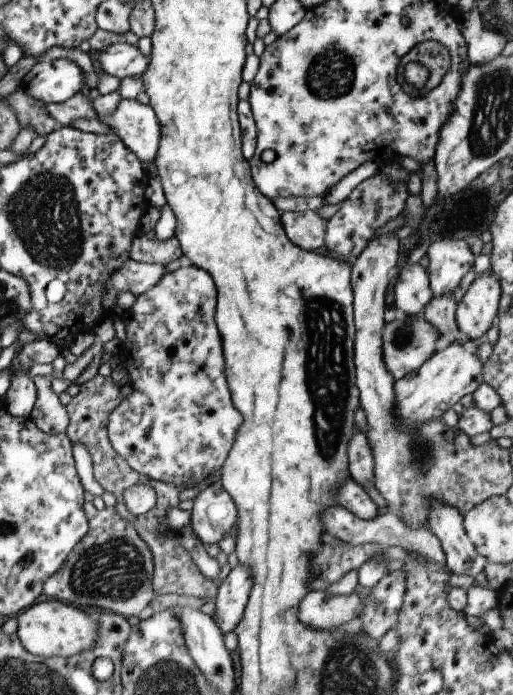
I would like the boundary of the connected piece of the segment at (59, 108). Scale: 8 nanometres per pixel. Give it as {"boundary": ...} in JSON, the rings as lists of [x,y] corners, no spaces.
{"boundary":[[[79,92],[61,103],[48,103],[46,112],[55,123],[55,128],[71,124],[73,120],[90,119],[93,116],[90,101]]]}

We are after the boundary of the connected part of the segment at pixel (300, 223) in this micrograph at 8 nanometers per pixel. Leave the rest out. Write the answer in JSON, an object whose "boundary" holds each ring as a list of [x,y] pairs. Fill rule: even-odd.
{"boundary":[[[284,211],[280,214],[280,224],[286,238],[305,251],[319,250],[324,246],[325,220],[312,211]]]}

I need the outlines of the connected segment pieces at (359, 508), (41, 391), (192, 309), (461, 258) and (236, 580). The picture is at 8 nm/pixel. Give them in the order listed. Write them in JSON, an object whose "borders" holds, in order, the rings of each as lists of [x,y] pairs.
{"borders":[[[[349,477],[349,480],[345,480],[336,488],[334,496],[339,507],[347,508],[349,512],[359,519],[370,520],[377,516],[377,507],[363,489]]],[[[35,375],[32,378],[36,389],[36,402],[29,417],[35,427],[47,435],[66,433],[68,417],[58,396],[52,392],[51,378]]],[[[188,264],[166,273],[153,287],[136,296],[132,308],[117,313],[125,330],[125,340],[117,357],[120,366],[127,370],[132,392],[109,414],[108,440],[113,451],[134,472],[175,487],[196,485],[202,488],[205,477],[222,468],[243,423],[241,414],[231,403],[213,310],[215,286],[211,276]]],[[[458,237],[431,241],[425,256],[429,259],[425,270],[432,297],[451,293],[474,264],[468,244]]],[[[238,563],[216,586],[213,620],[224,634],[233,631],[242,618],[252,586],[251,572]]]]}

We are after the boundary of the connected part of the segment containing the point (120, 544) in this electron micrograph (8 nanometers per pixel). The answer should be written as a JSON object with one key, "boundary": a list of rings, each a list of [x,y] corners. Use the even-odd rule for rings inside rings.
{"boundary":[[[87,502],[83,508],[88,521],[87,533],[75,544],[61,567],[43,584],[42,594],[75,607],[97,606],[120,615],[125,620],[138,616],[156,594],[152,588],[152,557],[148,547],[141,541],[133,526],[117,514],[114,507],[96,510],[92,502]]]}

